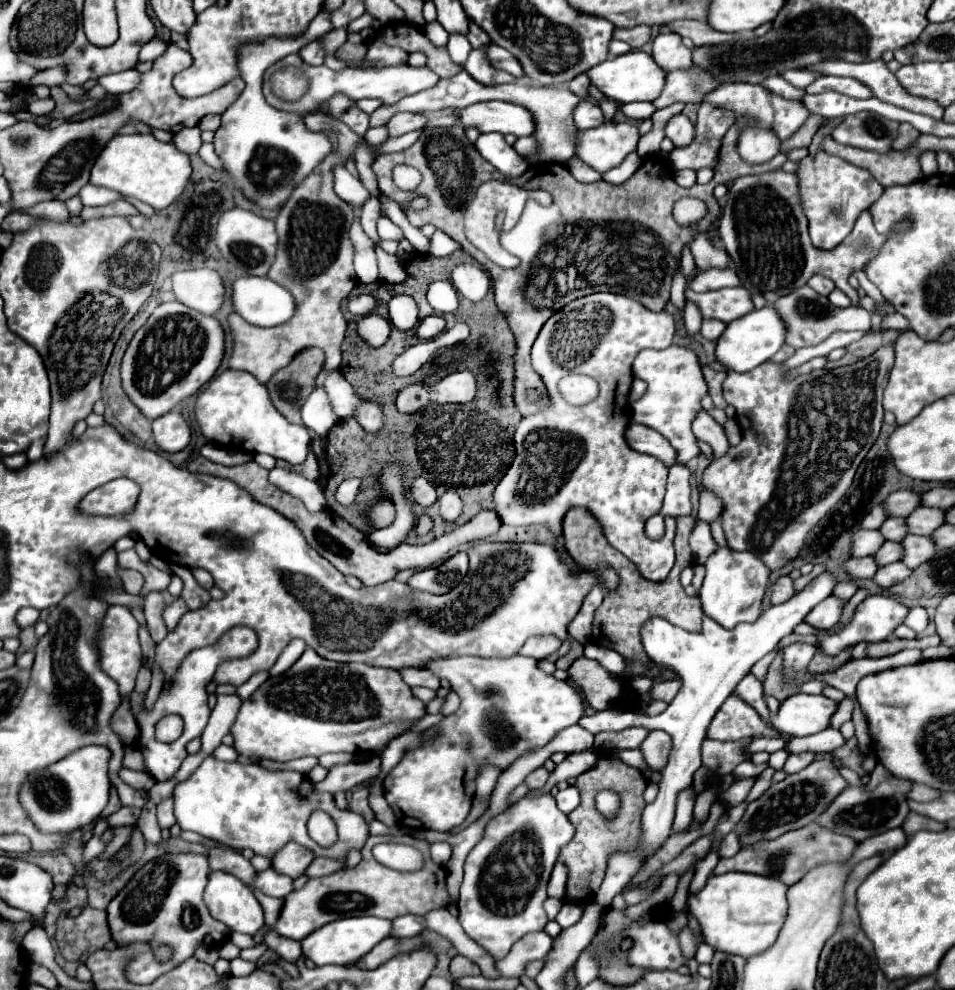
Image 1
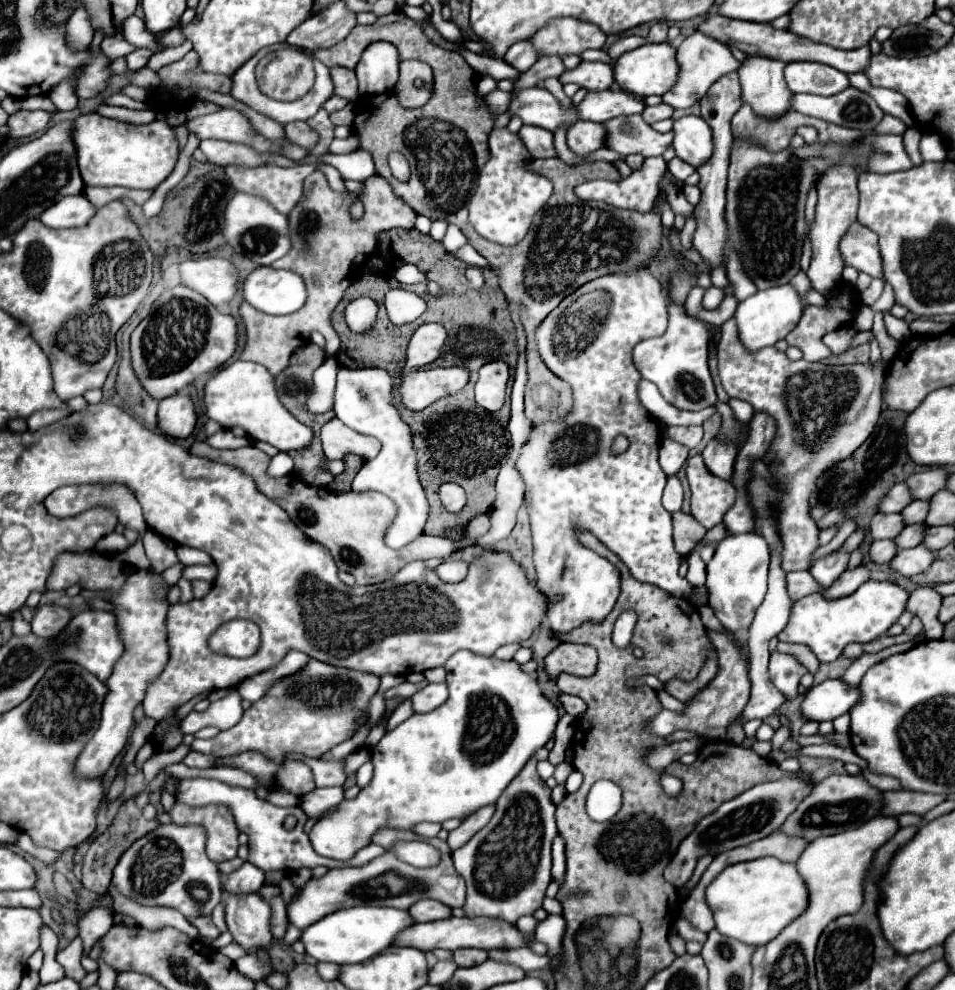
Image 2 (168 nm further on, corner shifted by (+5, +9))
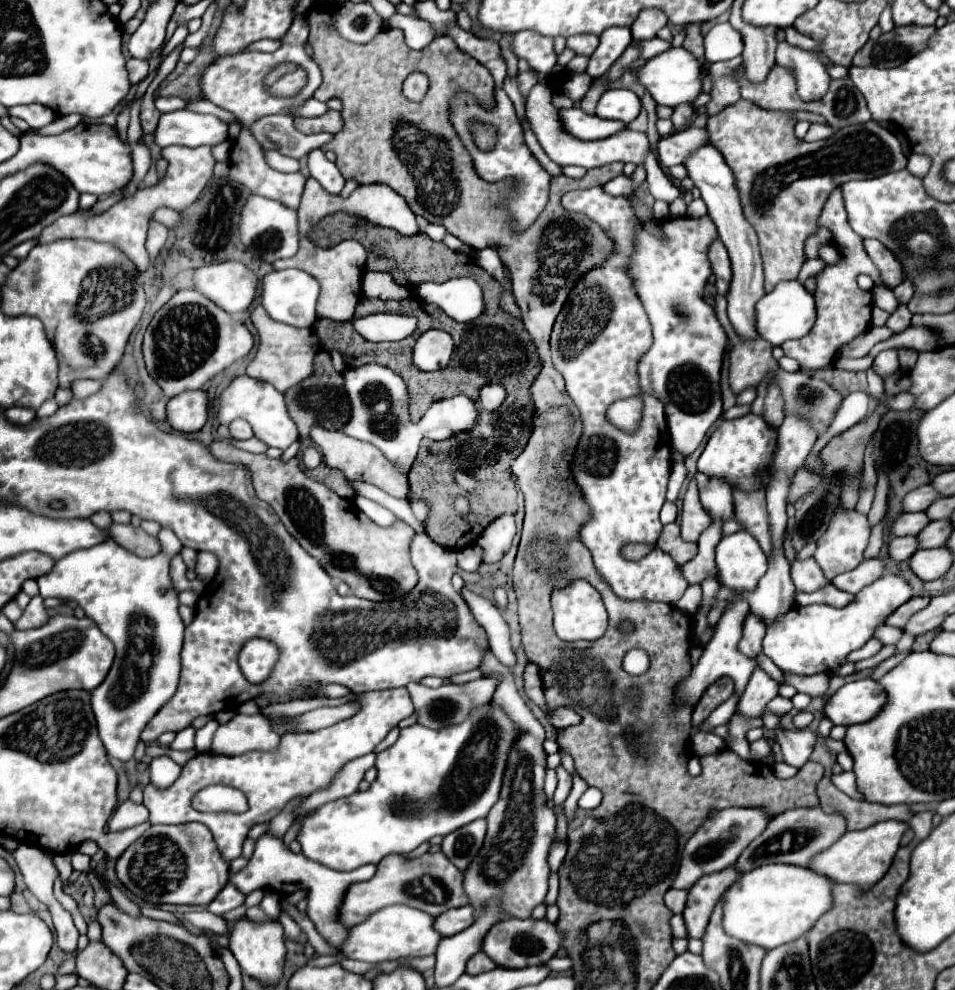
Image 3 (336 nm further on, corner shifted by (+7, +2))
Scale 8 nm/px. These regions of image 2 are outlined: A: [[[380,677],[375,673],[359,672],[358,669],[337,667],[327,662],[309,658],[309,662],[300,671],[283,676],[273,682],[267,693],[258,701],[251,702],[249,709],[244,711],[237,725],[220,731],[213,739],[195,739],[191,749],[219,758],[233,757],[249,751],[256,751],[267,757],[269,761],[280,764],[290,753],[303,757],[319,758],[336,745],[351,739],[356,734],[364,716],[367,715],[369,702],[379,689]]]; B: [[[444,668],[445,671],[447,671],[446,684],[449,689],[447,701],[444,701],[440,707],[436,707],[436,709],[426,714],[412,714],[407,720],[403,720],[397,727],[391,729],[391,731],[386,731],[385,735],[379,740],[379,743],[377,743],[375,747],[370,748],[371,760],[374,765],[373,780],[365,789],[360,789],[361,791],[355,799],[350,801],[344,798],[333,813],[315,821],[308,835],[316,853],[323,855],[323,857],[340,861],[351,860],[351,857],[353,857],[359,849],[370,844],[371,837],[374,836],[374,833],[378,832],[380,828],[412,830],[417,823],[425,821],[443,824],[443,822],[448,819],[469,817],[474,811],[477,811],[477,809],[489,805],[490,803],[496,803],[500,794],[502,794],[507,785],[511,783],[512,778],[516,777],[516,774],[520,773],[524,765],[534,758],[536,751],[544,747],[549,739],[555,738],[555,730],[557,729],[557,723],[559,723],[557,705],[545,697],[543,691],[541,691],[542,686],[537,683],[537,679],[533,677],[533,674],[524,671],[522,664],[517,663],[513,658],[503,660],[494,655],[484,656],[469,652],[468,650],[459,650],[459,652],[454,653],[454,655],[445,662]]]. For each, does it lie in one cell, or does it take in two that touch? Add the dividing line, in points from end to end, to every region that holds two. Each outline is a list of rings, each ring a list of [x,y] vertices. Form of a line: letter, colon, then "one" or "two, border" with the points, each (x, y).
A: one
B: one

